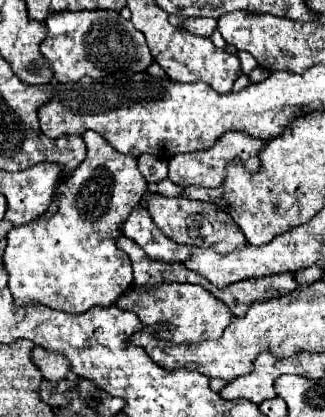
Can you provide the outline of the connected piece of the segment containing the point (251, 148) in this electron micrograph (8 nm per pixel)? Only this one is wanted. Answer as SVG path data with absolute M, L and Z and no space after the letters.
M227 132L223 134L209 150L197 150L197 152L187 152L187 154L175 154L169 160L169 180L179 184L179 186L187 186L187 184L195 184L195 186L217 186L221 184L221 180L225 178L225 164L231 158L243 158L245 164L249 164L249 168L257 168L257 152L261 150L261 144L265 144L263 140L251 138L249 134L241 134L241 132Z

